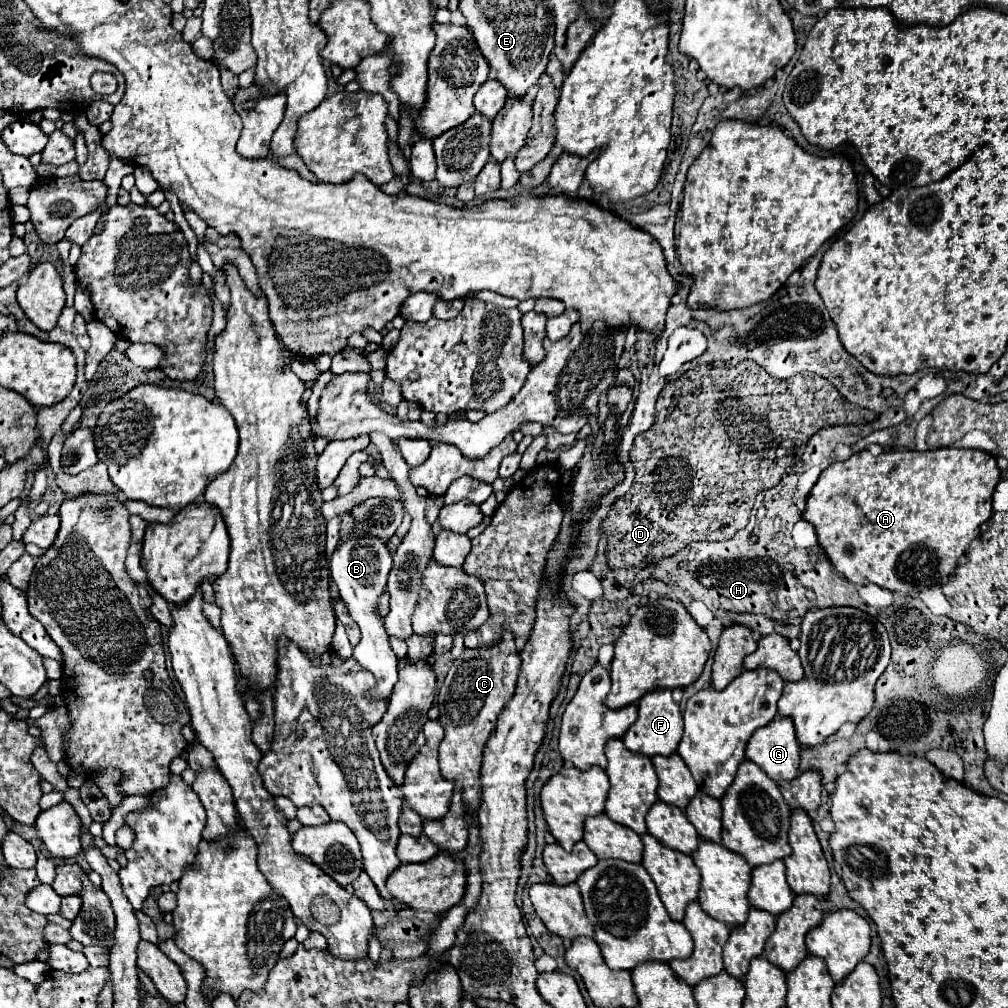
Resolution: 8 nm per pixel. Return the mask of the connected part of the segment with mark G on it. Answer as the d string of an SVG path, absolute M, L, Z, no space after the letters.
M777 717L753 733L745 757L757 763L773 781L781 783L797 777L799 749L791 717Z

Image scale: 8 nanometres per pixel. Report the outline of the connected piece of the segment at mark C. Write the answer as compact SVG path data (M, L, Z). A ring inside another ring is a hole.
M505 631L501 643L493 649L465 649L463 655L449 667L449 673L437 695L437 721L445 727L445 737L439 745L441 775L455 785L463 785L463 805L471 815L477 813L479 805L481 749L489 741L501 711L515 693L519 669L521 659L515 649L513 633Z

